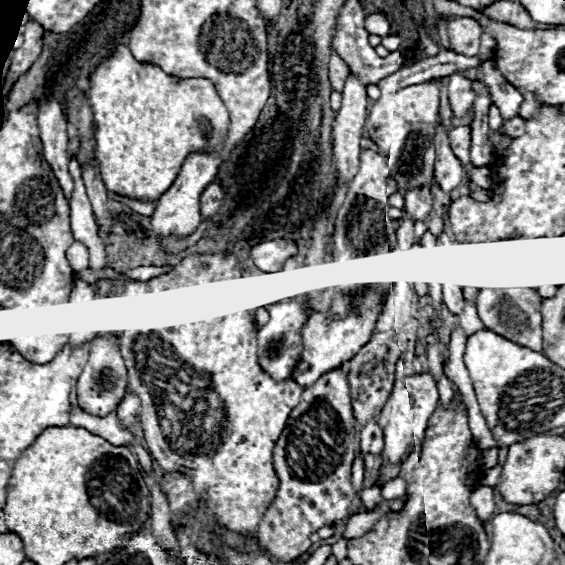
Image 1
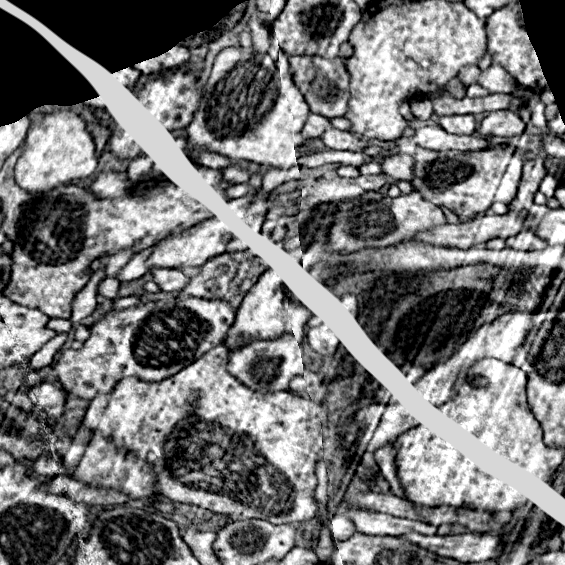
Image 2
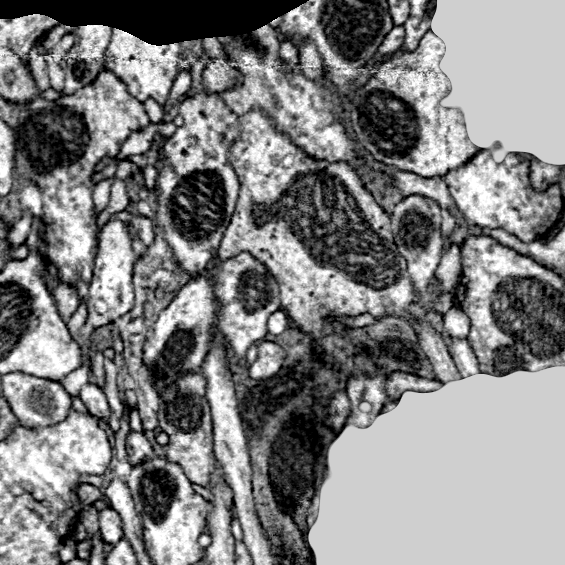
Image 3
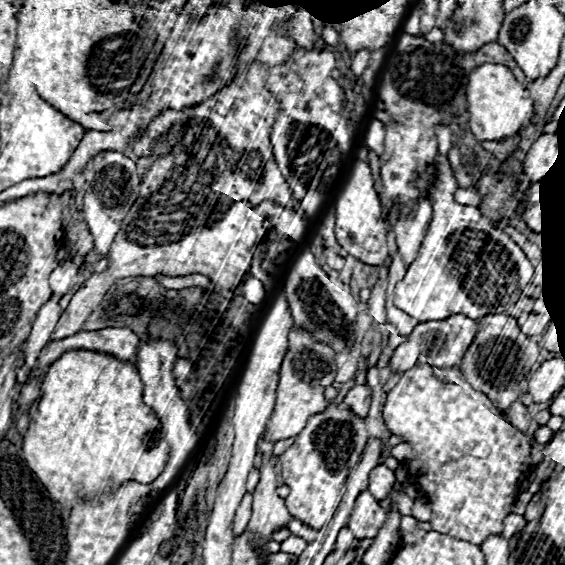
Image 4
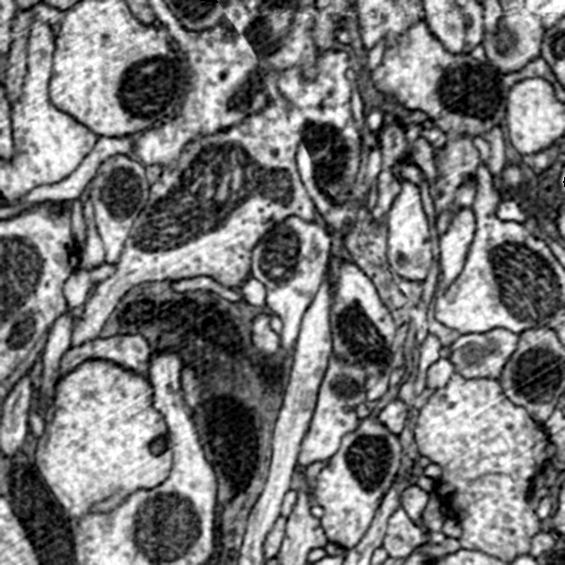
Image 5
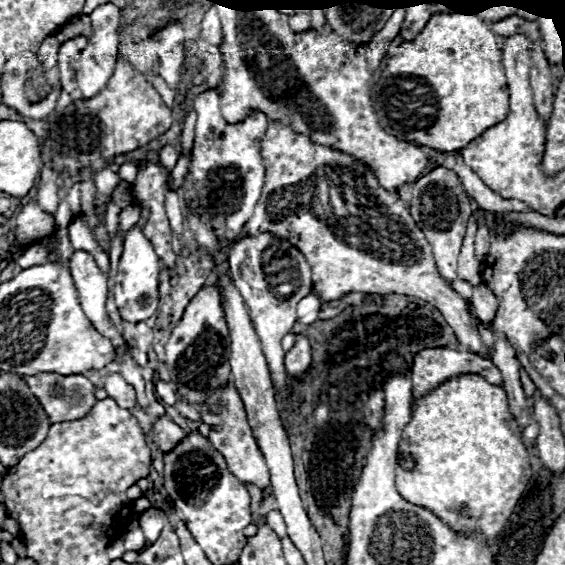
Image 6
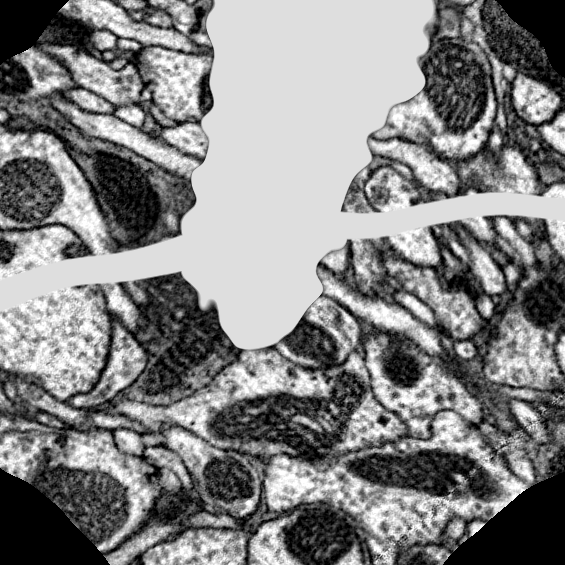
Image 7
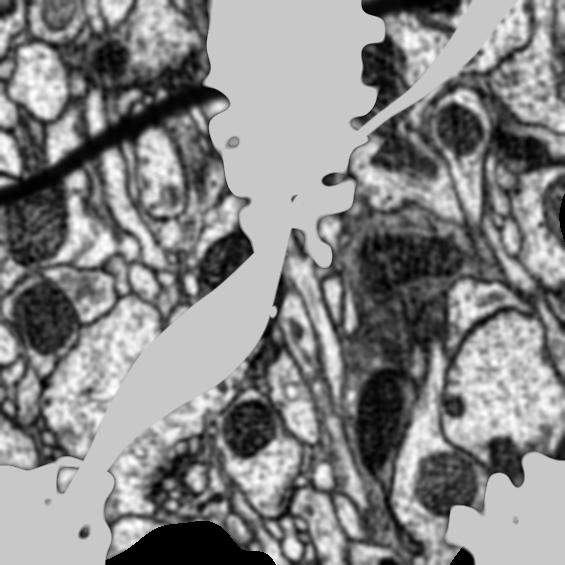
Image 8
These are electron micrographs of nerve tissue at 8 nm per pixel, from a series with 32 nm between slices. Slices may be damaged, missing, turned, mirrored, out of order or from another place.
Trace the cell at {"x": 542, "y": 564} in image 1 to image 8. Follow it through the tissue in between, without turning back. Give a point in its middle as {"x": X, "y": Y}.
{"x": 40, "y": 84}

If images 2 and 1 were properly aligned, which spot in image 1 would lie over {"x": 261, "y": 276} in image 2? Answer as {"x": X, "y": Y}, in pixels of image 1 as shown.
{"x": 367, "y": 341}

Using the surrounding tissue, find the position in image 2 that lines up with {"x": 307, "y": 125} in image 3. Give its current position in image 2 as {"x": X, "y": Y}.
{"x": 118, "y": 465}

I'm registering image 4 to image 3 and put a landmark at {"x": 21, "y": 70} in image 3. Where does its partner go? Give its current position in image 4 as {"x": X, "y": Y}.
{"x": 464, "y": 13}

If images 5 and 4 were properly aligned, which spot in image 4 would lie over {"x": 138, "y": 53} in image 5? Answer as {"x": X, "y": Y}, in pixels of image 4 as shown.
{"x": 102, "y": 30}

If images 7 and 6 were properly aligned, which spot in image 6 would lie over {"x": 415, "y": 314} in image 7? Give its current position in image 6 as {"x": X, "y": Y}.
{"x": 181, "y": 215}

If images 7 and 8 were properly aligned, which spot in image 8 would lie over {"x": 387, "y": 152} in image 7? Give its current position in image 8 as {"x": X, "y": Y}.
{"x": 137, "y": 222}

